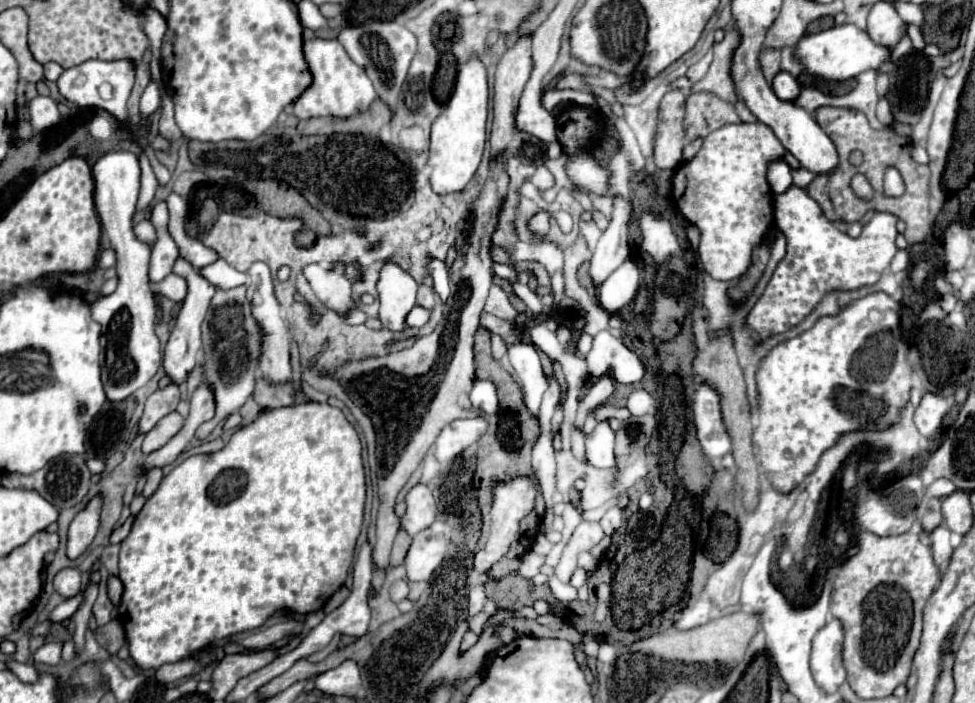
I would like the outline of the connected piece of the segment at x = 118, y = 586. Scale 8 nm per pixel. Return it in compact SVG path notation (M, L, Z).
M110 576L108 579L108 595L113 605L118 606L123 593L123 585L116 576Z

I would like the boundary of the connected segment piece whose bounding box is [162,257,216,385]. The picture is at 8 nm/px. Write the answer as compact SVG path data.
M179 257L173 267L173 272L177 275L184 277L187 281L188 286L188 297L184 299L184 305L176 317L176 325L170 333L170 339L164 347L164 359L162 359L162 369L164 373L170 377L172 383L180 385L188 379L190 371L194 369L194 365L200 361L202 353L202 339L200 339L200 325L208 313L208 307L210 307L210 299L216 291L214 285L210 285L200 273L198 273L187 261Z

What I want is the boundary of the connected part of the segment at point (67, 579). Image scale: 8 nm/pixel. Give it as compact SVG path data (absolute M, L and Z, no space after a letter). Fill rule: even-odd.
M68 567L68 569L58 571L54 577L54 589L66 599L80 593L80 585L82 585L82 575L78 569Z

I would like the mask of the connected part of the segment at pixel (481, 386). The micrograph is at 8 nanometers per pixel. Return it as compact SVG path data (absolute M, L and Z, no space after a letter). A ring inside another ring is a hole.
M474 381L474 387L470 391L470 401L476 409L484 411L486 415L492 415L498 411L498 397L496 397L496 387L492 381Z

